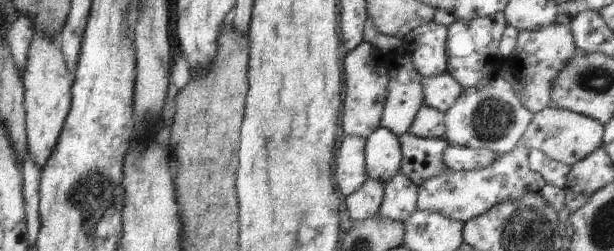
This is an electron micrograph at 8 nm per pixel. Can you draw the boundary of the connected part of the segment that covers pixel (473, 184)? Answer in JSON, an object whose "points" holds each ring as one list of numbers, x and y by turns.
{"points":[[520,142,511,152,500,154,493,160,491,166,474,170,473,172,454,171,447,169,445,174,437,178,429,178,418,187,417,209,429,212,441,212,447,218,457,222,469,222,491,210,495,204,505,200,519,200,531,192,539,193,545,184,544,178,533,172,529,166,527,147]]}

